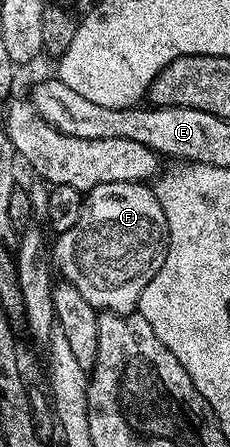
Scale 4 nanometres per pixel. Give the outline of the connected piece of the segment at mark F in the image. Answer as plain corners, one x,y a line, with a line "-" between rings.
101,183
84,196
81,219
54,239
53,265
66,284
81,291
97,311
134,313
139,307
141,291
149,287
149,279
165,263
165,211
161,211
161,203
150,184

